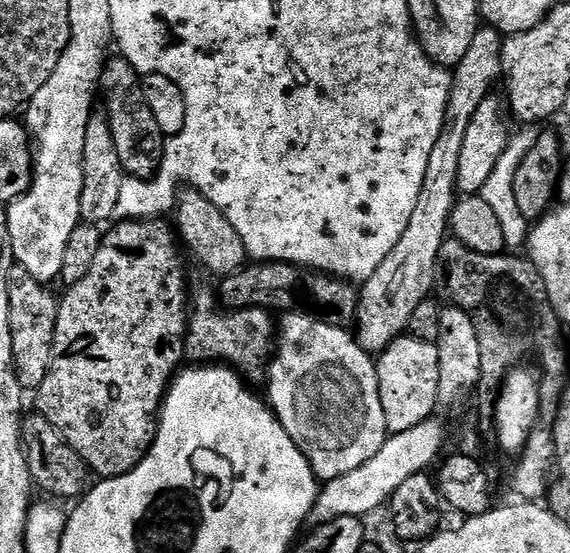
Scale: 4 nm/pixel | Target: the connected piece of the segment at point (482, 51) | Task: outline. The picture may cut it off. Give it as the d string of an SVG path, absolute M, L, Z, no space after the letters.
M481 27L474 35L474 43L470 43L470 51L466 51L466 59L462 59L452 73L452 91L444 130L442 135L438 135L438 143L434 143L434 151L430 153L426 179L422 183L418 203L414 206L414 215L410 215L410 223L406 231L402 231L398 247L390 251L382 267L378 267L378 271L374 271L374 275L370 275L370 279L358 289L360 302L354 336L365 353L379 355L388 349L390 343L407 330L418 303L433 296L438 251L449 236L452 208L458 200L458 159L462 156L462 143L466 140L466 127L470 127L470 119L474 111L478 111L482 99L493 92L492 84L501 80L504 43L505 38L497 29Z

